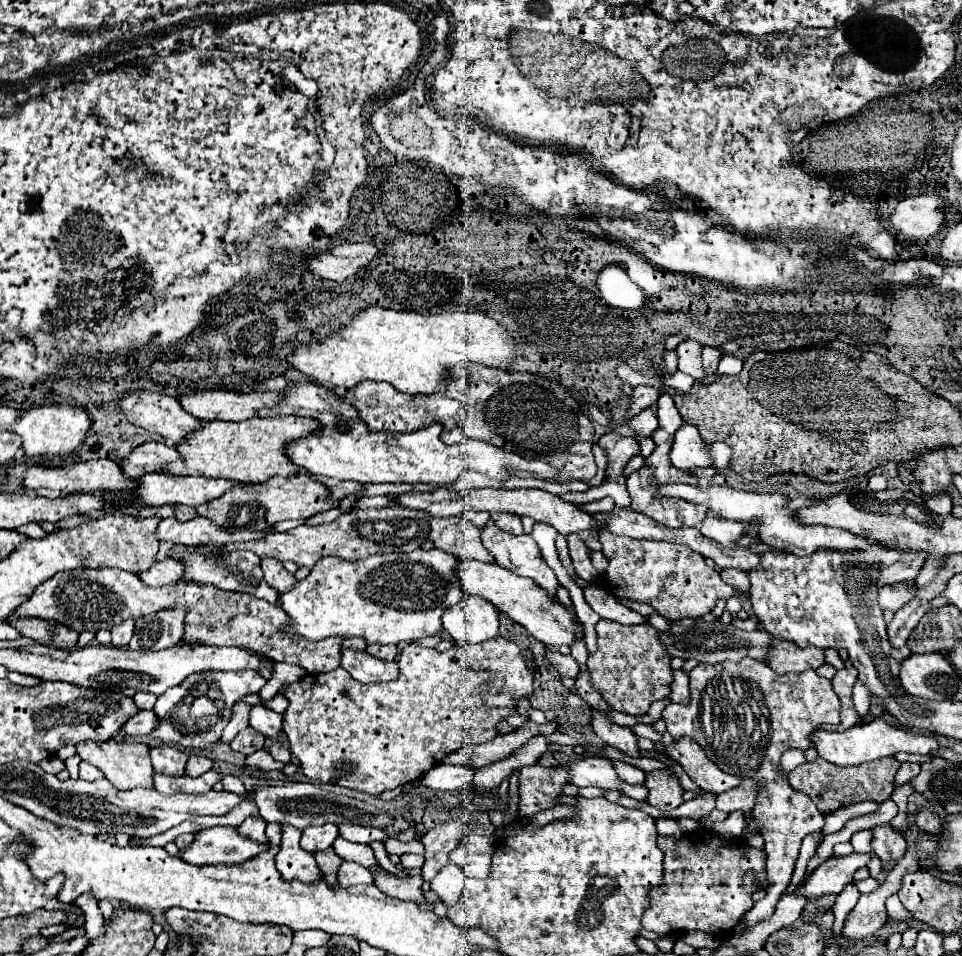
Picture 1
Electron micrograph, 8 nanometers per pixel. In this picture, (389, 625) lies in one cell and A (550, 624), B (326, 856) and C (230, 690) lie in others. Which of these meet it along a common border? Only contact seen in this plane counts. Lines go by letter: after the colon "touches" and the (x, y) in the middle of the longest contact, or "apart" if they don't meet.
A: touches (459, 577)
B: apart
C: apart

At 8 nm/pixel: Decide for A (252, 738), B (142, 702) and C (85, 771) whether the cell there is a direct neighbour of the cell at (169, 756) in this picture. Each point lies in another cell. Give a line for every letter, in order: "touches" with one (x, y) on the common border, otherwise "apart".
A: apart
B: apart
C: apart

